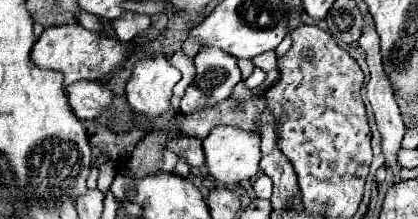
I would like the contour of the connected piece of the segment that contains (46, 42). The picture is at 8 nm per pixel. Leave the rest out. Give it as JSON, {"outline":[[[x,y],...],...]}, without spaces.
{"outline":[[[68,24],[68,26],[50,26],[42,32],[42,36],[34,42],[30,60],[38,68],[46,70],[56,70],[62,72],[64,76],[64,86],[70,86],[72,82],[78,80],[100,80],[106,74],[112,74],[118,64],[126,58],[128,52],[132,50],[144,50],[150,46],[150,40],[146,38],[134,38],[130,42],[118,40],[114,34],[98,34],[92,30],[86,30],[80,24]]]}

